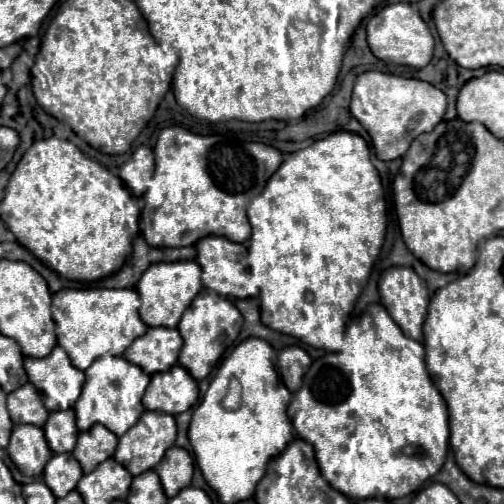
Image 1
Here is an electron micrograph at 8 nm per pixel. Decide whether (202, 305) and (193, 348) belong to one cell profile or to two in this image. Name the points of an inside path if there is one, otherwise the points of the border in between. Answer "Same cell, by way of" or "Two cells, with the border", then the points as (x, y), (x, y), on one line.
Same cell, by way of (196, 327)

